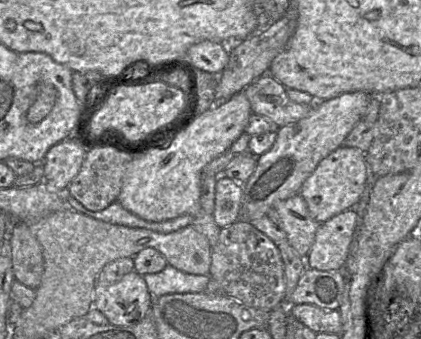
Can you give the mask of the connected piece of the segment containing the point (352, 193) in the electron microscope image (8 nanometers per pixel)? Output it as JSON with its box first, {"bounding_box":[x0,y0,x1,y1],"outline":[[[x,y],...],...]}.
{"bounding_box":[299,145,367,223],"outline":[[[342,145],[320,161],[302,184],[299,194],[307,203],[311,216],[317,222],[324,223],[359,201],[365,190],[367,178],[366,152]]]}

